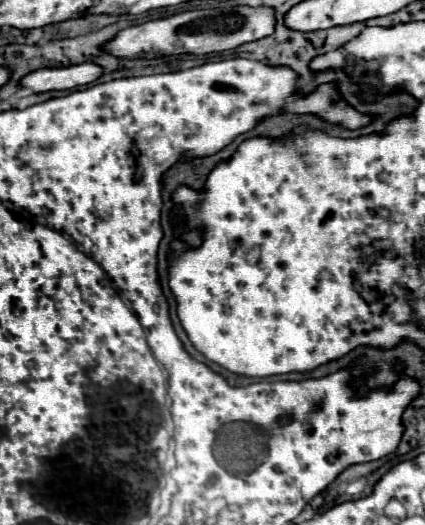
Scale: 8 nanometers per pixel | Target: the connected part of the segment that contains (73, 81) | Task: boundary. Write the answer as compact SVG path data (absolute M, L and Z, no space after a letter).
M75 64L67 68L43 68L29 72L21 78L21 86L29 88L35 94L43 94L49 90L73 90L83 84L95 82L103 74L101 66L97 64Z

